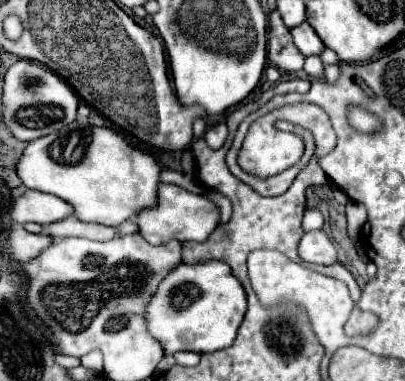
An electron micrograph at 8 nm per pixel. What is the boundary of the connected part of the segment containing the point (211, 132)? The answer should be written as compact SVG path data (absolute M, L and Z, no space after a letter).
M217 123L217 125L213 125L213 127L209 127L207 129L207 133L205 133L205 143L211 147L211 149L219 149L223 143L225 143L225 139L227 139L227 125L225 123Z

